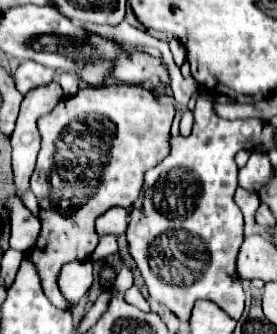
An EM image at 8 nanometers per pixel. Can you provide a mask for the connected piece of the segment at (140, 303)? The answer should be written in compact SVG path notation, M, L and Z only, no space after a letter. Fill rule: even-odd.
M132 286L130 290L126 290L124 300L126 300L128 304L132 304L132 306L136 306L136 308L144 310L144 312L148 312L148 302L146 302L146 298L140 294L140 290L138 290L136 286Z

